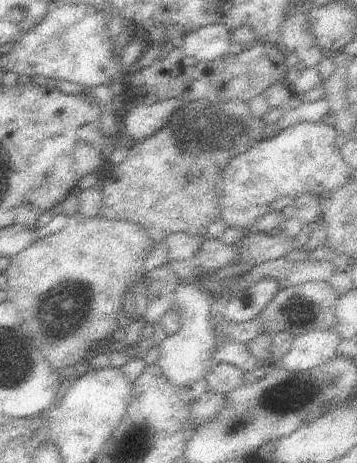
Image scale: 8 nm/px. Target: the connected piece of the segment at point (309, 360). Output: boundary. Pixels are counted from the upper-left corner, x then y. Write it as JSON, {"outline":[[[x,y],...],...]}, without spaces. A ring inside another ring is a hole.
{"outline":[[[335,329],[312,331],[295,336],[288,352],[279,365],[290,372],[310,371],[328,363],[340,345],[340,335]]]}

